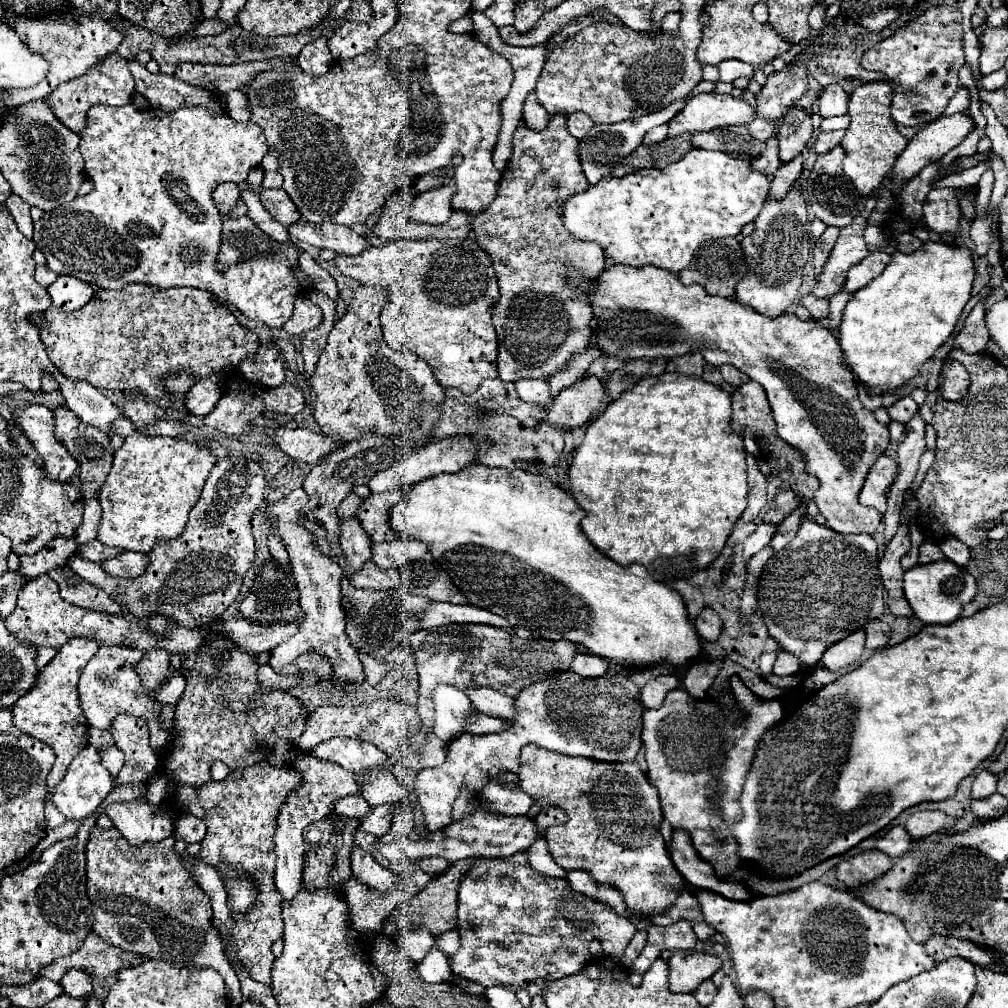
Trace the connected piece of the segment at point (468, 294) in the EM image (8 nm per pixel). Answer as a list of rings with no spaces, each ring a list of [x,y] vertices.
[[[430,238],[430,240],[394,240],[394,242],[384,242],[382,246],[370,246],[366,248],[364,252],[360,252],[358,256],[340,256],[336,260],[332,260],[334,266],[348,278],[354,278],[356,282],[360,282],[362,286],[380,286],[386,290],[386,306],[382,308],[382,314],[380,314],[380,322],[382,322],[382,332],[384,332],[384,340],[388,342],[388,346],[396,348],[396,350],[412,350],[416,352],[424,362],[428,362],[434,370],[434,376],[438,378],[438,382],[446,388],[446,386],[456,386],[460,388],[462,392],[476,392],[476,388],[480,386],[482,380],[486,378],[496,378],[496,356],[498,356],[498,338],[496,338],[496,332],[494,332],[494,326],[492,326],[492,320],[490,320],[490,314],[492,314],[492,306],[496,306],[498,302],[498,280],[496,280],[496,274],[494,274],[494,268],[492,268],[492,258],[488,256],[486,250],[482,250],[478,246],[476,240],[440,240],[440,238]]]

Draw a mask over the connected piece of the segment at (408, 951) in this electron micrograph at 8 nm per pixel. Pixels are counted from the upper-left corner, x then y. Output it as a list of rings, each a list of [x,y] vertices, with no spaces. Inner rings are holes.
[[[424,928],[410,930],[410,932],[394,932],[394,938],[398,944],[398,950],[402,950],[414,962],[420,962],[426,956],[428,948],[432,948],[434,944],[434,938],[428,936],[428,930]]]

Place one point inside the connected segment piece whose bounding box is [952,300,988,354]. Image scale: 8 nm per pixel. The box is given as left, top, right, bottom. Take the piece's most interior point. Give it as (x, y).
(973, 338)

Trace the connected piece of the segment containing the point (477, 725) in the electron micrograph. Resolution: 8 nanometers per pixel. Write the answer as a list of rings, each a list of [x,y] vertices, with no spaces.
[[[478,714],[476,720],[472,720],[472,724],[468,724],[468,730],[472,734],[488,734],[494,732],[501,732],[510,728],[510,720],[502,720],[502,718],[492,718]]]

